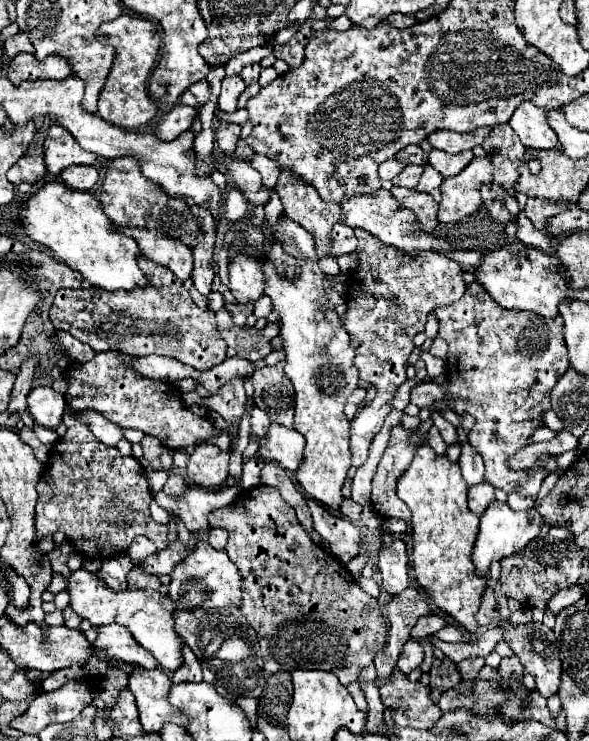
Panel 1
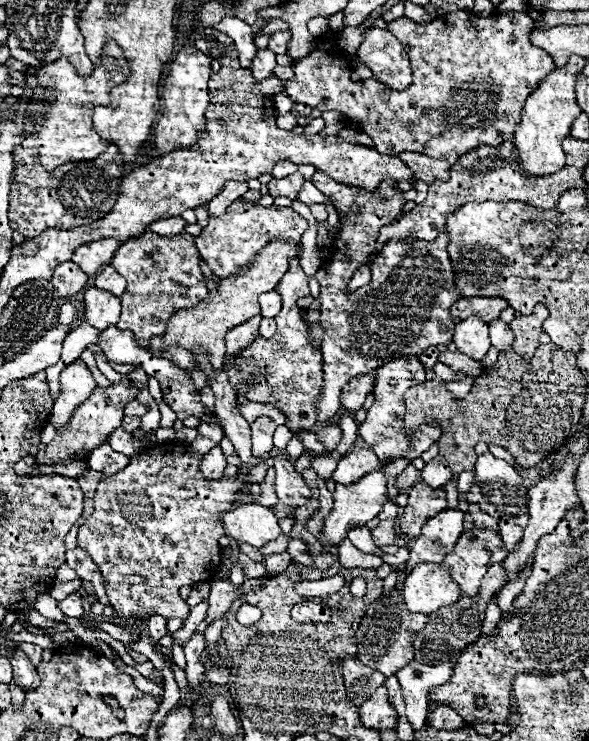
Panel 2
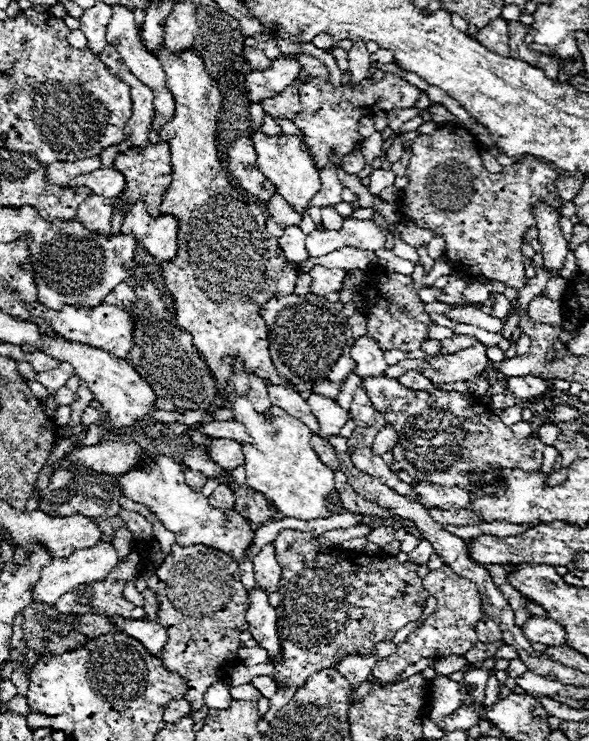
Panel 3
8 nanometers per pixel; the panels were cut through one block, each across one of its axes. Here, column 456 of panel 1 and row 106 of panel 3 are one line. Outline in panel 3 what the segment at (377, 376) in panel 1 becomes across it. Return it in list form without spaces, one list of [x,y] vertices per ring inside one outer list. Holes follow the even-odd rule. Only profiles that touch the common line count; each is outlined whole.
[[[302,70],[302,76],[298,76],[298,80],[286,88],[286,92],[274,96],[274,98],[269,98],[262,100],[261,105],[264,108],[266,114],[270,114],[274,120],[280,120],[280,118],[294,118],[300,110],[300,96],[298,96],[298,86],[304,84],[306,80],[310,78],[310,74],[306,74]]]

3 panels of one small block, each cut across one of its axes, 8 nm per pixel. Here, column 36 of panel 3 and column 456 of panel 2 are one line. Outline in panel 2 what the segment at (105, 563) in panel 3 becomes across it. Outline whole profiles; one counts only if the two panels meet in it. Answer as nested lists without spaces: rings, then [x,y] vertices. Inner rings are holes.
[[[418,564],[408,574],[402,594],[410,612],[432,614],[438,608],[458,602],[460,586],[452,580],[448,568],[440,564]]]

